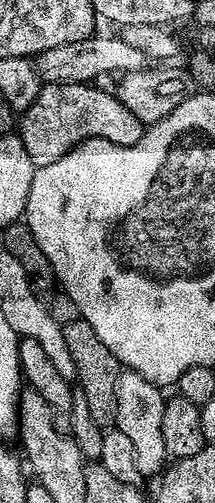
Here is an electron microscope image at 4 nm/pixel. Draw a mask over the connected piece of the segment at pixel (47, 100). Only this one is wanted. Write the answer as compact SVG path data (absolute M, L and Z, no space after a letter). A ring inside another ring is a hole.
M95 83L87 84L44 84L40 89L38 98L29 108L23 109L18 120L18 135L22 138L22 146L26 146L26 154L30 154L30 162L38 169L42 166L50 166L50 162L58 162L71 152L73 148L80 147L83 140L105 140L114 142L118 146L134 146L144 136L146 126L111 91L104 88L96 88Z

